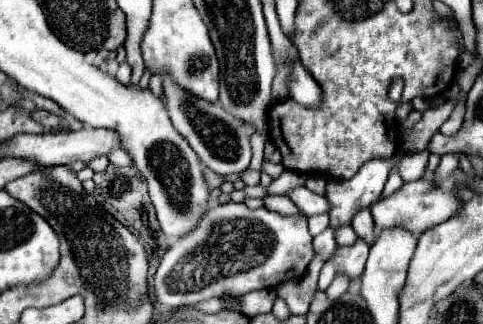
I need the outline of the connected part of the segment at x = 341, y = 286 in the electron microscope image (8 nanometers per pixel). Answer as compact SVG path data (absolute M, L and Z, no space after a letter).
M337 273L333 283L327 287L325 293L329 295L329 299L337 299L337 297L341 297L347 291L347 287L349 287L349 277L343 275L343 273Z

